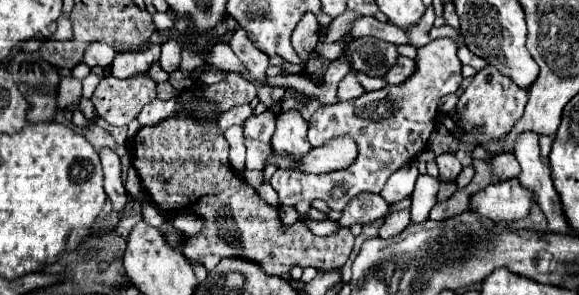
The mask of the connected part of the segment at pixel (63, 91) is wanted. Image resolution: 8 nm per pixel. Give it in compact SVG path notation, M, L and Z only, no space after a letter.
M62 77L60 79L60 89L58 89L58 103L62 109L76 107L82 99L82 85L74 77Z

